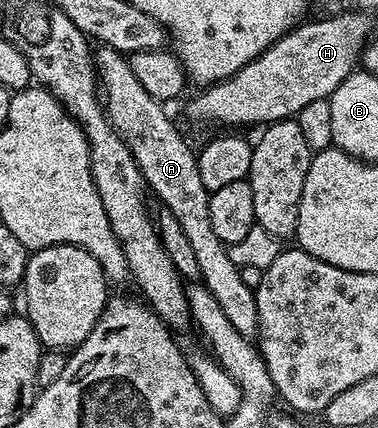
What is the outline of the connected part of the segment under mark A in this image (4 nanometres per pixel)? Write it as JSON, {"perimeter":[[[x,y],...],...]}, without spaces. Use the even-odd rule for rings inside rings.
{"perimeter":[[[100,46],[95,49],[94,63],[98,91],[108,120],[130,146],[132,157],[138,162],[151,195],[155,199],[157,196],[162,207],[178,218],[198,261],[199,279],[208,287],[210,294],[214,294],[214,302],[222,306],[234,330],[243,336],[255,337],[260,331],[256,293],[253,285],[244,281],[241,265],[234,259],[229,245],[223,244],[218,234],[214,234],[214,226],[210,223],[210,193],[206,186],[202,186],[202,178],[198,174],[197,153],[194,148],[192,152],[183,134],[176,129],[175,122],[164,113],[165,105],[150,98],[150,94],[146,94],[146,89],[138,83],[125,53]]]}

